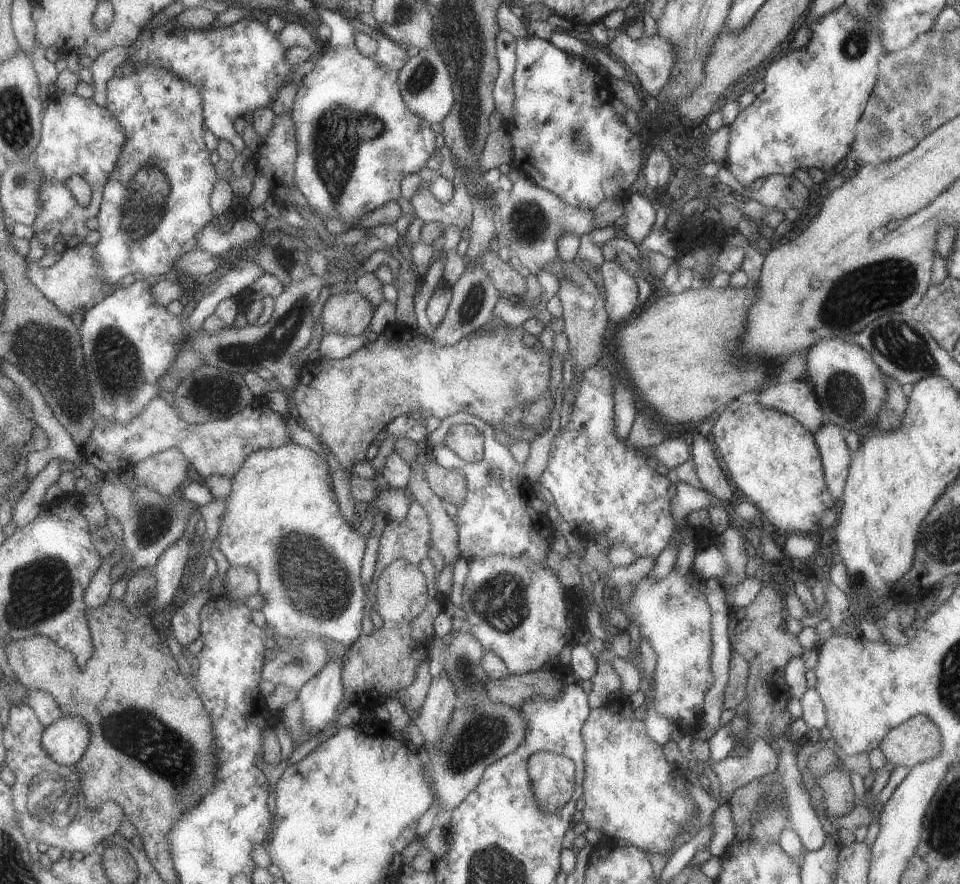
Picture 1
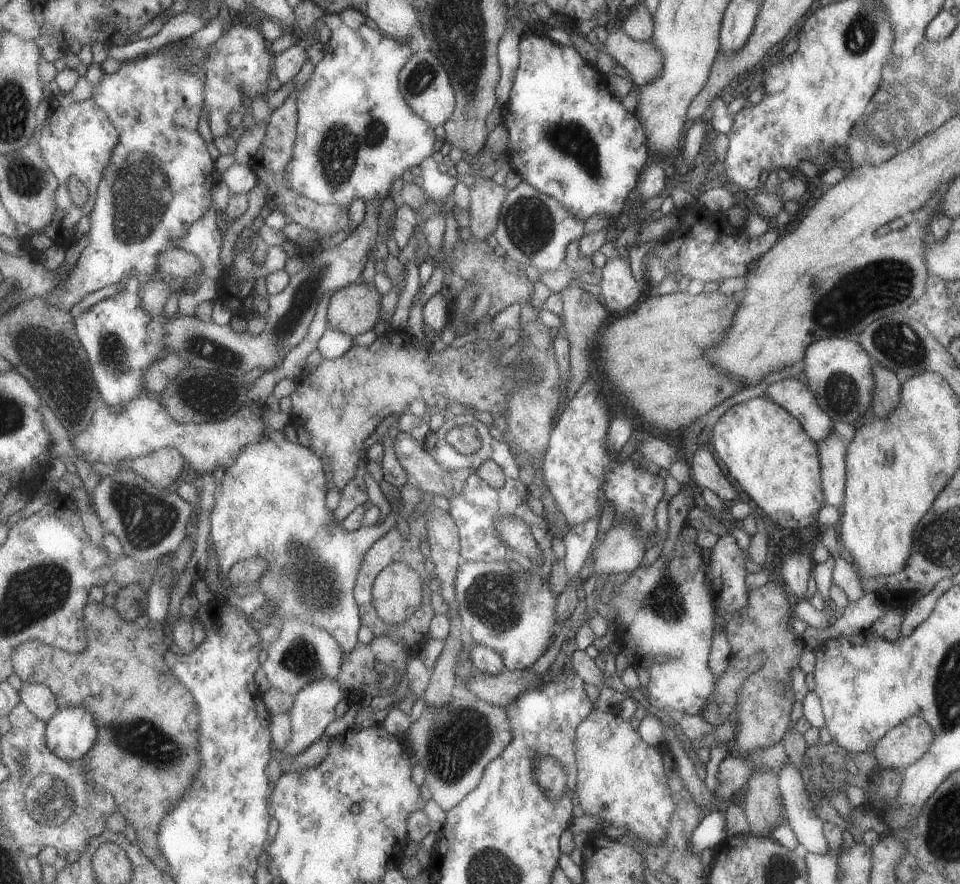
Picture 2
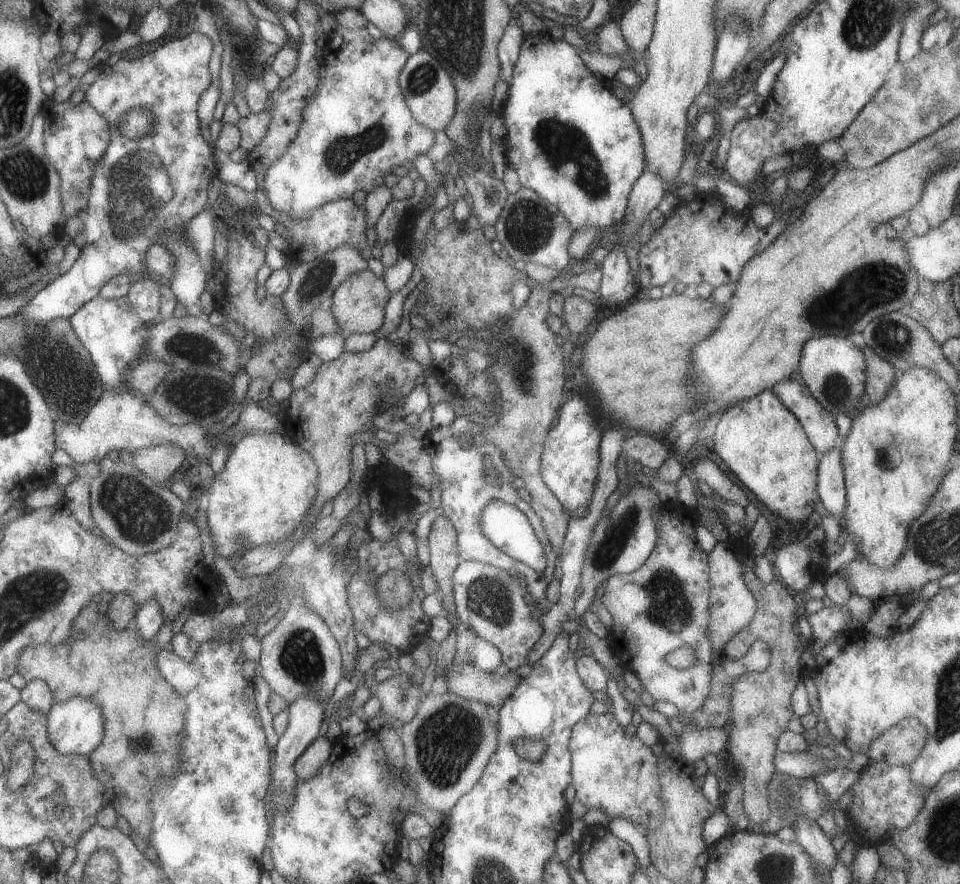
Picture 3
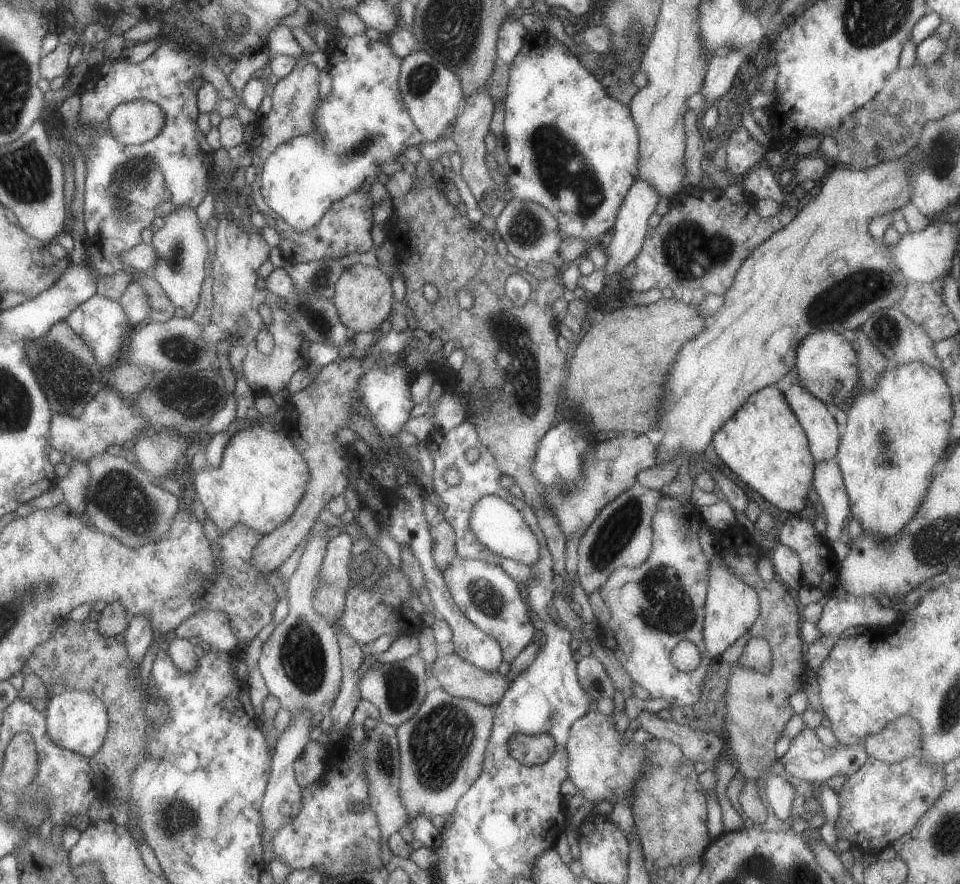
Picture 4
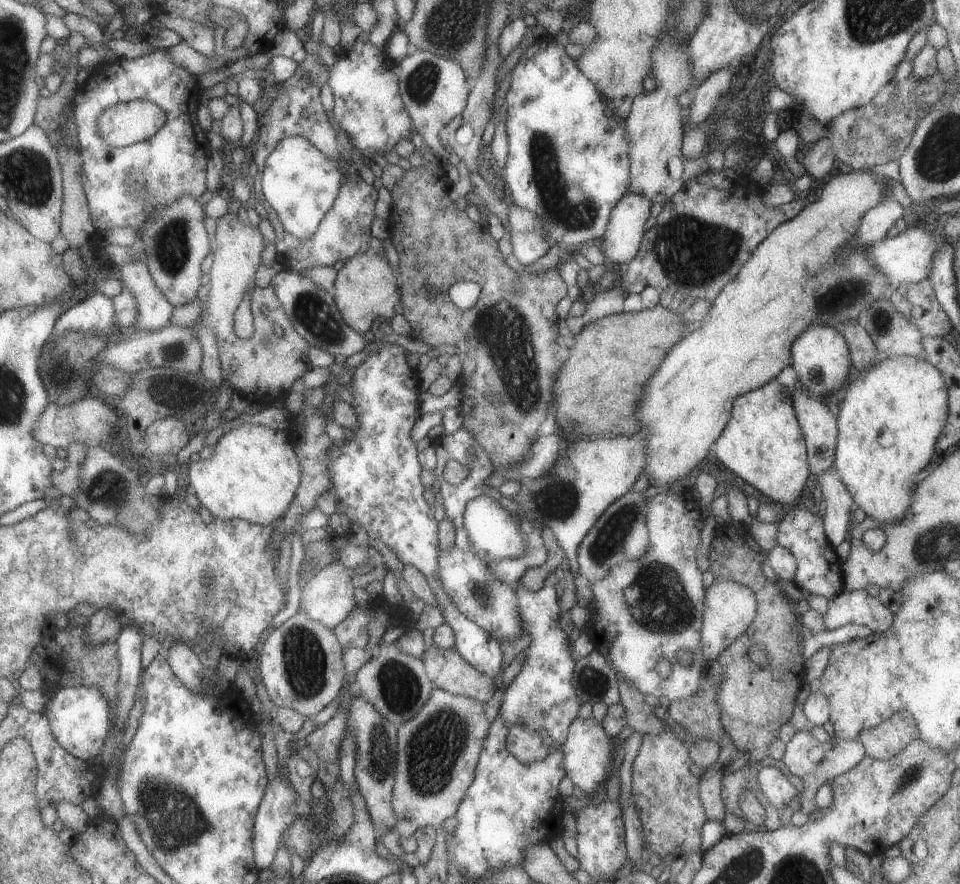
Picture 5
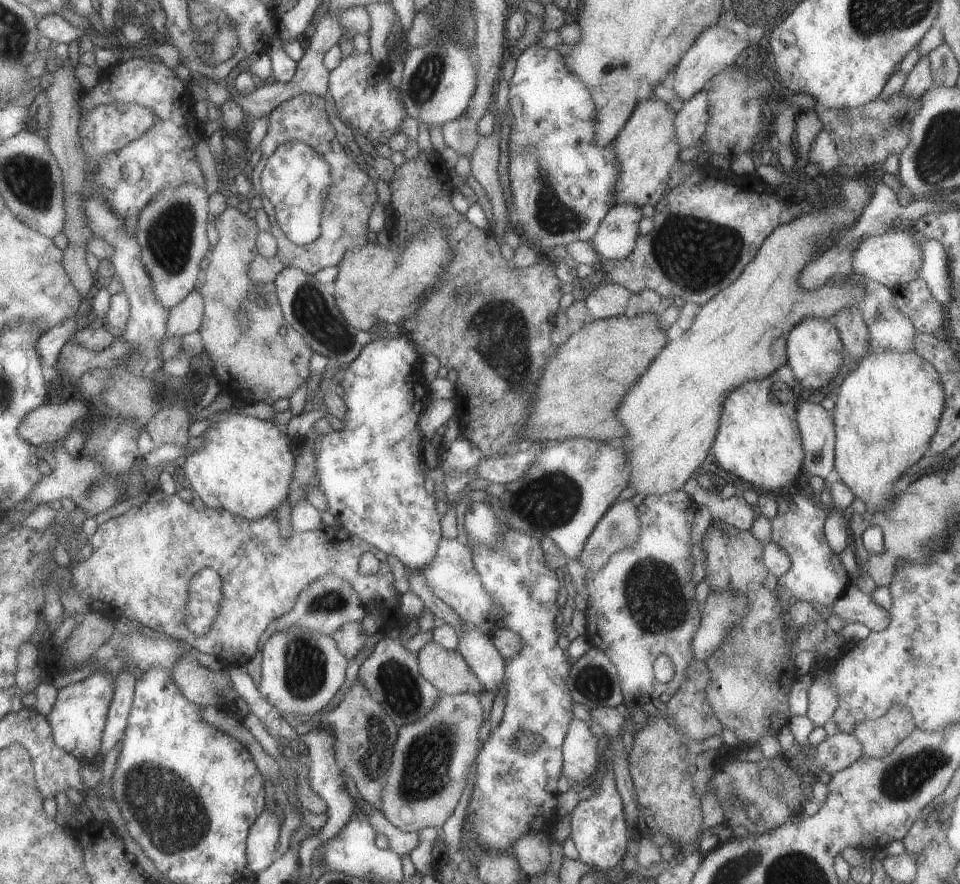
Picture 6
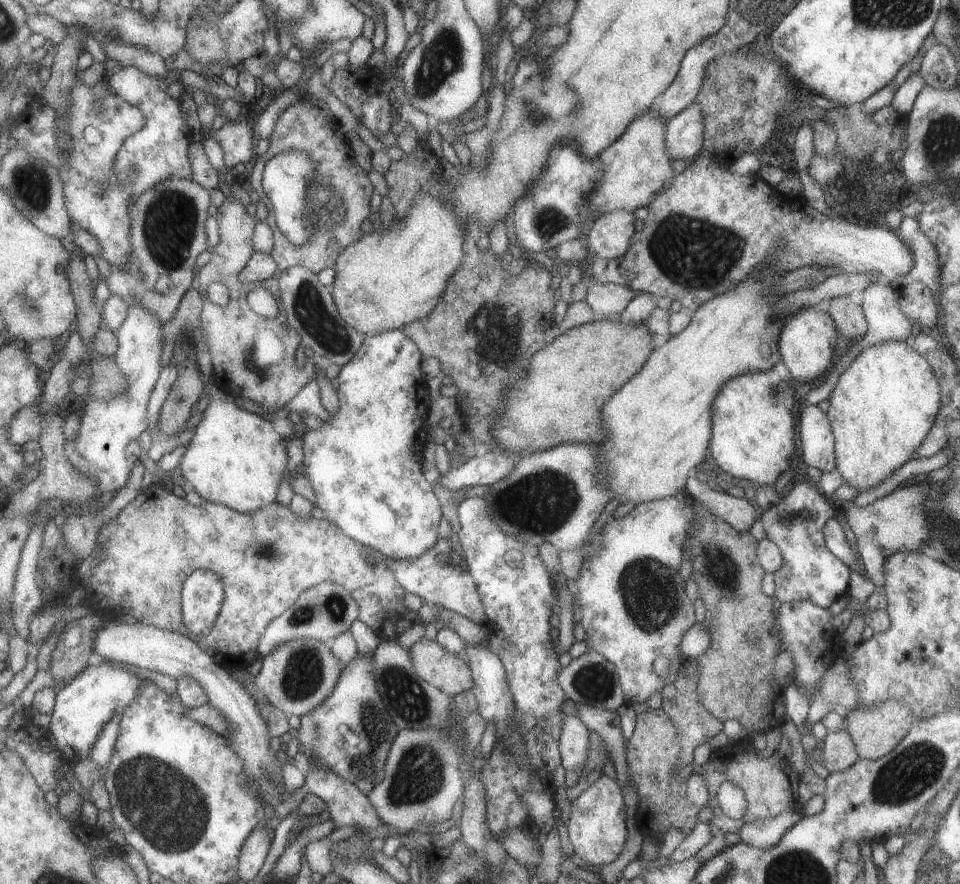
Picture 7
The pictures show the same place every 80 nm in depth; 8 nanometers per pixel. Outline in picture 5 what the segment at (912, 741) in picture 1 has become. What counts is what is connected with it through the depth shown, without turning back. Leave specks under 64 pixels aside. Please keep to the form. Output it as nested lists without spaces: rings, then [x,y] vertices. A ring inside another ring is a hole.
[[[895,711],[877,726],[862,730],[857,740],[864,746],[864,754],[875,760],[885,760],[900,753],[918,738],[916,720],[905,711]]]

